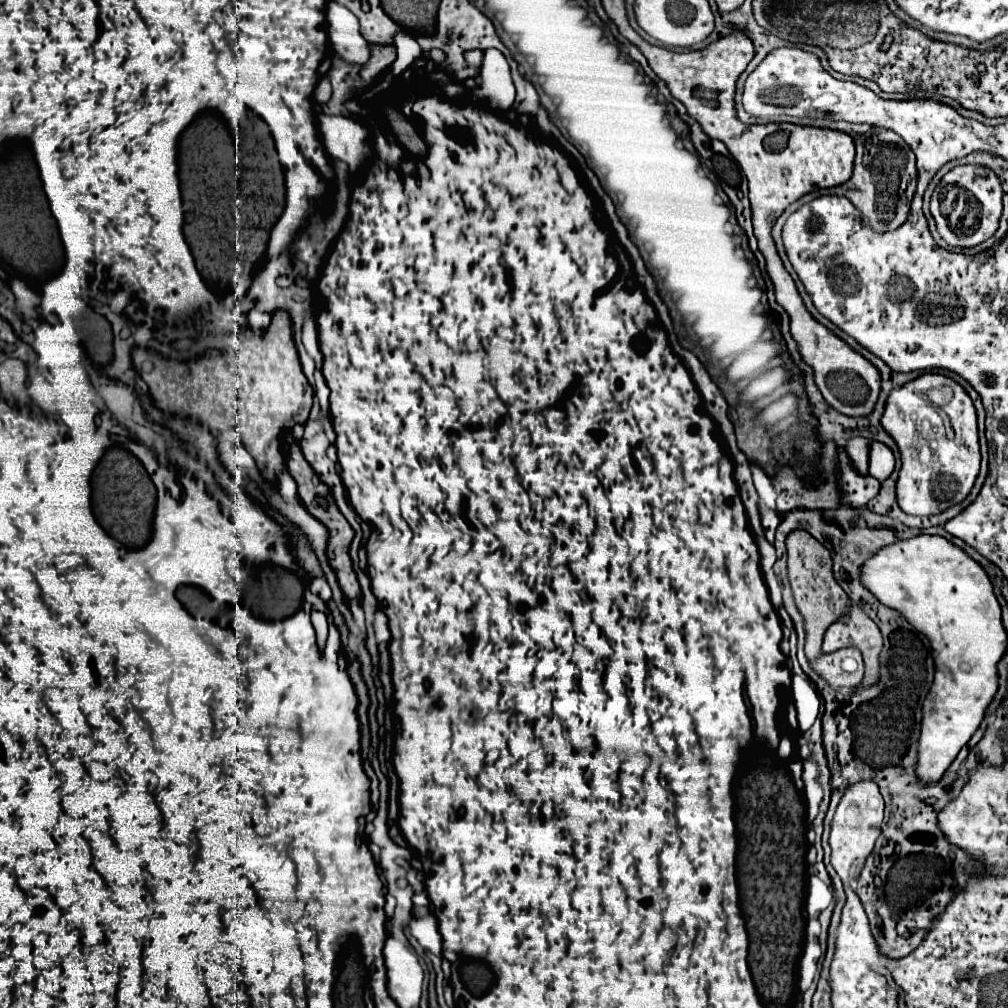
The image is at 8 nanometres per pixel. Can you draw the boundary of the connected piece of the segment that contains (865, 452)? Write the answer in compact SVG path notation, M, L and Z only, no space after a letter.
M855 436L851 440L847 440L843 444L843 448L847 450L849 458L851 458L851 464L853 468L861 474L861 476L867 476L867 466L869 466L869 446L871 442L867 438L861 438L861 436Z

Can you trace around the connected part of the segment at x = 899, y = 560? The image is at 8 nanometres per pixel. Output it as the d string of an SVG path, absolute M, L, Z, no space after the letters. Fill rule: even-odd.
M915 536L883 546L877 554L867 558L861 566L861 584L873 596L877 596L883 606L897 610L917 632L927 636L931 642L935 678L923 704L915 774L921 776L925 784L939 782L945 770L957 758L959 750L979 728L985 716L985 708L997 692L997 662L1007 650L1007 634L1001 624L1001 608L993 594L991 580L973 558L969 558L949 540L941 536Z

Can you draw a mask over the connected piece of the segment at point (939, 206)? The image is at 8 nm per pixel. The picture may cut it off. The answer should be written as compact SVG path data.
M955 166L949 174L943 176L941 184L931 196L931 216L937 222L941 238L949 246L973 248L991 238L999 226L1001 210L1001 182L995 172L985 166Z

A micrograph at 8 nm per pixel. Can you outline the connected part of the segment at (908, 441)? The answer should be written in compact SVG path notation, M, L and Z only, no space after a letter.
M923 374L905 386L891 390L881 416L881 426L901 452L901 470L895 490L903 512L931 516L967 498L981 462L977 414L969 394L955 380L943 374Z

